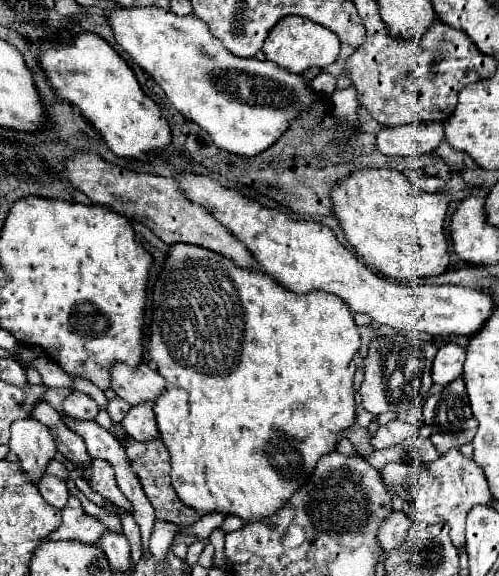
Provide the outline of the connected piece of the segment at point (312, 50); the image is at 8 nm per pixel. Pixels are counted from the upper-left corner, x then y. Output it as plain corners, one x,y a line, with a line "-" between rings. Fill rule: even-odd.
287,16
273,26
273,30
269,32
269,36
263,44
263,52
265,52
267,60
275,62
279,68
285,68
293,74
301,74
313,66
325,68
325,66
333,64
339,54
339,46
341,46
339,38
329,28
321,28
319,24
315,24
313,20
303,18
303,16

